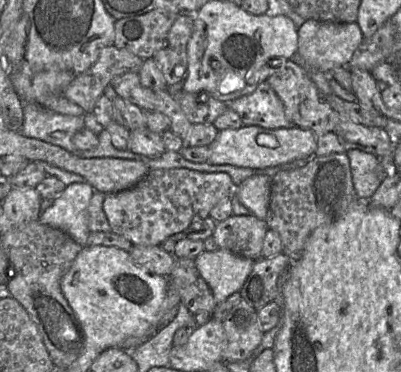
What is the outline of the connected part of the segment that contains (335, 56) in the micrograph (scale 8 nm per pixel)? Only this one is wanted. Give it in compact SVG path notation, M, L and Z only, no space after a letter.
M305 20L298 27L297 54L310 66L321 72L328 72L336 67L346 67L364 40L359 25L353 23L332 23L317 20Z

